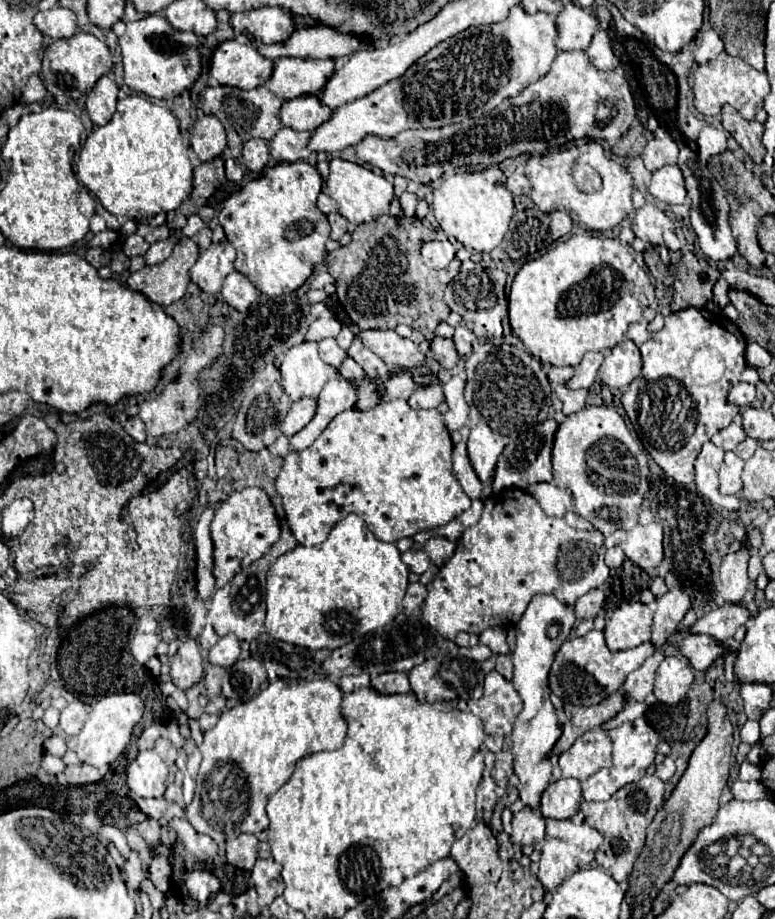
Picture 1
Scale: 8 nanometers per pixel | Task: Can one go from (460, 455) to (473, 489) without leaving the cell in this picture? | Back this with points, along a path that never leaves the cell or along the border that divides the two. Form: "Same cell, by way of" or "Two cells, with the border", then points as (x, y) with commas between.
Same cell, by way of (464, 472)

